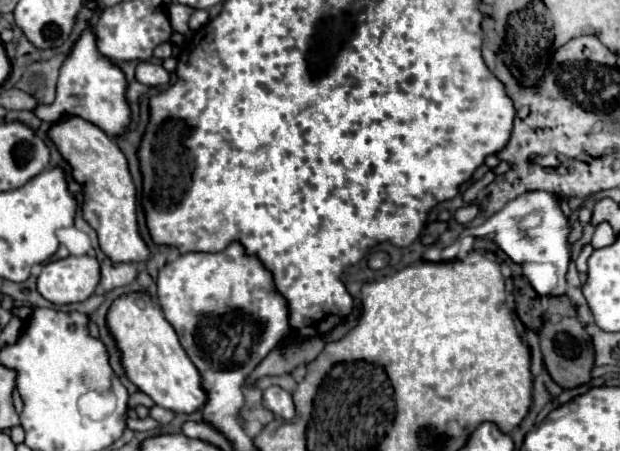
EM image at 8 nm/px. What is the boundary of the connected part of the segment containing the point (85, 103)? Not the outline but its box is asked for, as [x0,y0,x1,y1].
[35,27,131,137]

